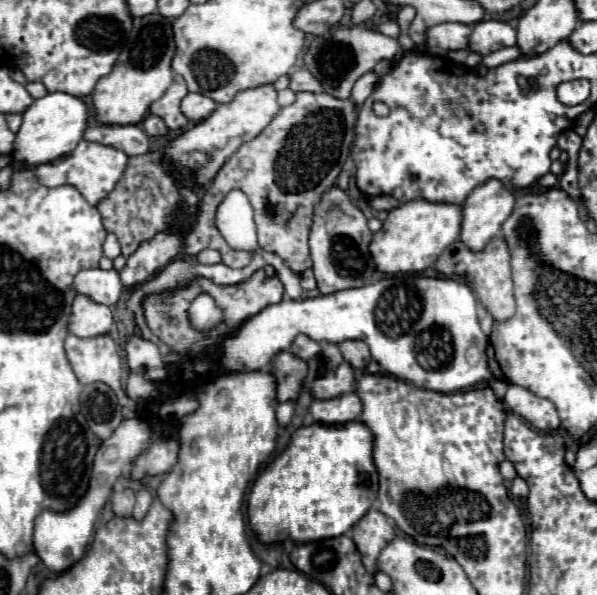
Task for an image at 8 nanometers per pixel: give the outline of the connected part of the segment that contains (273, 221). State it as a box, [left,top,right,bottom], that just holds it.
[182,93,358,273]

